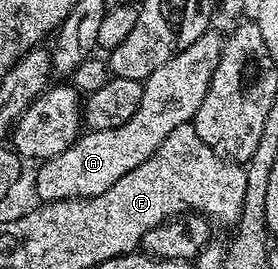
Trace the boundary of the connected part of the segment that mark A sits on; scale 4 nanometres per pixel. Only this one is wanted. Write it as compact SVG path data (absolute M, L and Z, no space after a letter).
M215 30L204 32L202 38L198 38L198 42L186 46L186 50L182 50L177 56L170 58L170 62L166 62L166 66L158 66L158 70L154 70L154 74L150 74L147 80L143 81L142 102L138 106L134 118L130 118L130 122L105 132L85 131L77 136L76 141L69 148L62 150L62 154L43 161L37 167L40 169L34 172L38 200L40 202L71 200L102 194L106 190L110 190L110 186L118 178L122 178L134 166L144 162L170 134L170 130L174 130L183 124L193 123L198 106L202 106L202 98L206 98L206 90L214 78L214 70L218 66L220 55L224 53L225 43L225 37L223 35L220 37Z

